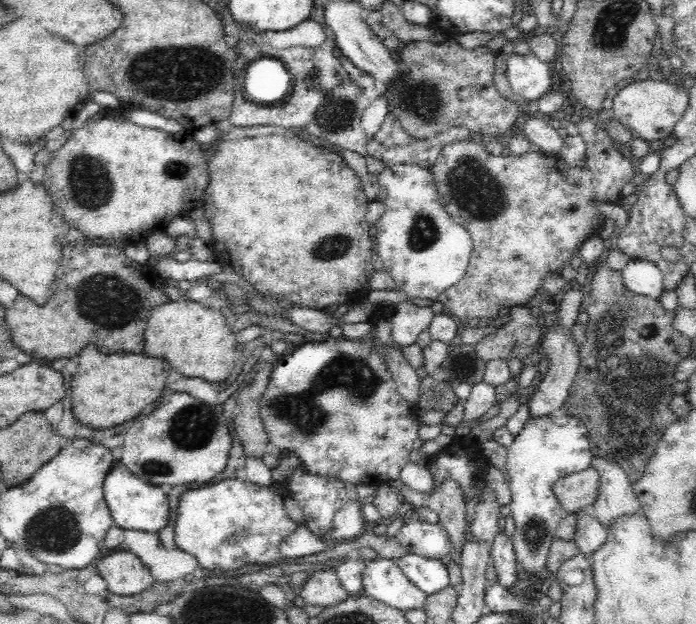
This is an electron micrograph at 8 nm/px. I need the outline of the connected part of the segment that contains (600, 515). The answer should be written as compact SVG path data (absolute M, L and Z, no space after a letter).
M595 457L591 465L599 472L600 486L598 498L593 502L590 511L604 527L612 525L616 518L642 512L640 501L631 487L626 471L616 461Z

